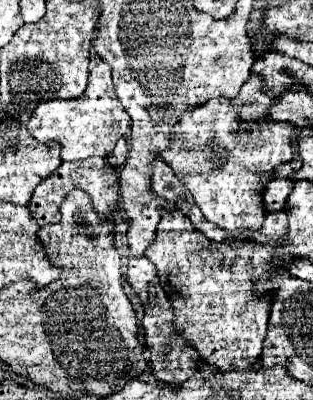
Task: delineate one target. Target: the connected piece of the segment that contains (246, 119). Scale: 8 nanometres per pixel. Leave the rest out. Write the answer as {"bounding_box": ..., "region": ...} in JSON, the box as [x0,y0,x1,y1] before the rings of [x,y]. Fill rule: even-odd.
{"bounding_box":[161,73,295,233],"region":[[[251,73],[247,83],[241,85],[241,91],[235,99],[217,97],[203,105],[187,109],[181,119],[171,129],[171,147],[167,151],[161,151],[161,159],[169,163],[175,171],[175,175],[183,181],[183,185],[193,195],[195,203],[201,207],[203,215],[209,221],[215,221],[219,227],[225,227],[229,233],[235,229],[259,229],[265,219],[263,209],[263,191],[265,185],[275,179],[275,169],[283,163],[289,163],[293,159],[293,143],[291,135],[295,131],[295,125],[289,121],[273,121],[269,117],[271,107],[281,99],[281,95],[269,95],[265,91],[265,81],[261,75]],[[221,151],[227,155],[223,161]]]}

